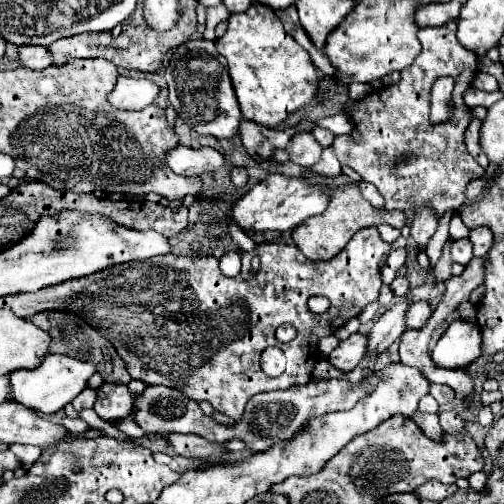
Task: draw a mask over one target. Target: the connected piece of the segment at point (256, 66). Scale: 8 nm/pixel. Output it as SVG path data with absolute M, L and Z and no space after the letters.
M253 2L247 12L241 14L231 14L229 18L229 28L227 32L217 40L217 50L223 54L229 62L229 76L241 106L241 112L247 120L259 122L263 126L279 126L289 114L299 110L301 106L309 104L319 96L319 78L317 72L311 64L311 58L307 50L303 50L293 36L289 36L283 30L281 20L275 16L275 12L269 6L263 6L259 2Z

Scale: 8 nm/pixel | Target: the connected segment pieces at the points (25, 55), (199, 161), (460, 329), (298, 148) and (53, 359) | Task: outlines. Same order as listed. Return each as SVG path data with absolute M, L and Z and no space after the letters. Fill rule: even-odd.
M21 46L19 64L31 70L43 70L53 64L53 56L47 46Z
M179 146L167 154L167 166L175 174L183 176L201 176L205 172L215 172L225 164L225 154L215 148L185 148Z
M455 320L441 336L441 340L435 344L431 360L437 368L459 370L481 358L483 354L481 346L483 340L479 326L465 320Z
M305 132L305 134L295 134L295 138L291 138L287 152L291 156L291 162L309 168L315 162L319 162L323 146L315 140L311 132Z
M47 354L47 358L43 358L41 366L37 366L35 370L15 370L9 374L7 400L23 404L25 408L35 412L51 414L65 408L65 404L69 404L85 388L85 382L91 374L95 374L95 366L89 362L81 362L61 354Z

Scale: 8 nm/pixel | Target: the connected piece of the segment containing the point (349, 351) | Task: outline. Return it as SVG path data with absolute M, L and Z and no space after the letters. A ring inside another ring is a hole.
M355 332L347 340L343 340L329 356L331 364L343 372L351 372L367 354L367 342L369 334Z

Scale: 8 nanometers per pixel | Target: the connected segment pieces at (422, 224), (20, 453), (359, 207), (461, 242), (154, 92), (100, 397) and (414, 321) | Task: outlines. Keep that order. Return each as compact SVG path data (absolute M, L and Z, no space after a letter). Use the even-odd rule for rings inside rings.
M413 214L409 228L411 228L411 236L417 242L417 246L425 246L437 230L437 218L435 214Z
M13 444L13 446L9 446L11 448L11 452L19 458L19 462L21 462L21 466L27 470L27 468L31 468L37 460L39 460L39 456L41 456L41 450L39 448L33 448L33 446L23 446L23 444Z
M349 184L349 186L335 188L335 198L331 198L331 206L323 212L323 216L309 218L307 222L303 222L303 226L297 226L293 230L293 240L303 250L303 254L307 254L307 258L327 260L327 258L333 258L335 254L339 254L339 250L343 250L347 246L347 242L351 240L351 236L355 232L359 232L361 228L367 228L367 226L379 226L383 222L391 224L395 228L403 228L407 224L407 216L397 210L389 212L385 208L381 208L381 210L373 208L363 198L359 186Z
M459 238L453 242L451 246L451 258L453 262L459 262L463 266L467 266L467 262L471 262L473 258L473 244L469 238Z
M117 78L115 90L109 94L109 102L119 110L143 110L159 96L159 86L145 78Z
M103 382L97 388L97 400L93 404L93 410L103 420L113 422L131 414L131 398L135 398L135 394L131 394L125 384Z
M425 300L423 302L413 302L411 310L407 310L407 328L423 326L429 320L431 312L433 312L433 308L431 308L429 302L425 302Z

